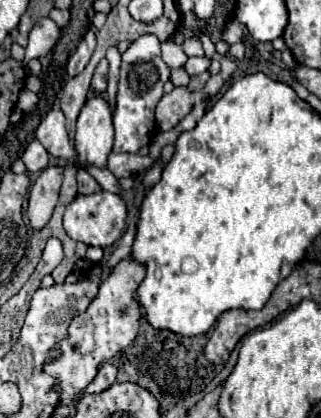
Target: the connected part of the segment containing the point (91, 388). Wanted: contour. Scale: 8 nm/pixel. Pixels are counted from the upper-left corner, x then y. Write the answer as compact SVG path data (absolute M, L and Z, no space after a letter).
M104 363L96 375L96 379L86 387L88 393L100 393L106 391L110 385L116 383L116 375L118 375L118 367L114 367L112 363Z

